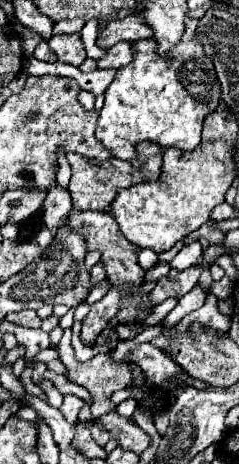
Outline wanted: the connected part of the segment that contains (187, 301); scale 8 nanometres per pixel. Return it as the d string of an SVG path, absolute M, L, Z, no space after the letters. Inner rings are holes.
M197 284L185 296L178 299L178 303L173 310L171 310L163 319L166 326L173 326L178 323L185 315L191 313L193 310L201 308L205 302L206 294L202 288Z

